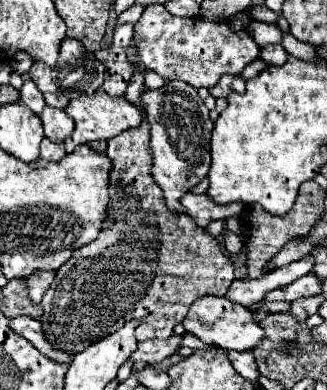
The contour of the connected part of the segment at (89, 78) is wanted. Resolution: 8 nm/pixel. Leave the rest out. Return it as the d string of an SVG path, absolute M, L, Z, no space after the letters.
M65 38L61 44L61 56L55 68L47 68L45 64L33 64L29 74L41 92L55 92L67 98L75 98L79 94L93 94L97 88L101 88L105 66L93 56L93 52L87 52L83 44L79 44L79 40Z

